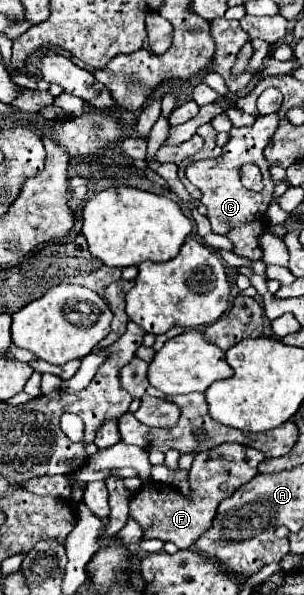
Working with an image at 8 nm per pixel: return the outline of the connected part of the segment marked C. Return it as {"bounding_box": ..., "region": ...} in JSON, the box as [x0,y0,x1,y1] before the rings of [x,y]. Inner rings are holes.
{"bounding_box":[185,113,279,259],"region":[[[275,113],[267,117],[257,117],[253,125],[249,127],[233,127],[229,131],[229,141],[223,145],[223,155],[215,159],[203,159],[203,161],[193,161],[185,169],[185,177],[197,185],[203,191],[201,203],[207,207],[207,217],[213,225],[213,231],[219,235],[229,237],[233,243],[233,253],[245,259],[261,259],[261,247],[259,247],[259,235],[263,233],[263,217],[265,211],[273,199],[275,183],[269,175],[267,161],[263,159],[263,147],[267,147],[271,135],[275,133],[279,119]],[[245,163],[255,163],[257,167],[265,167],[265,187],[263,191],[255,193],[249,191],[241,185],[239,181],[239,167]]]}

